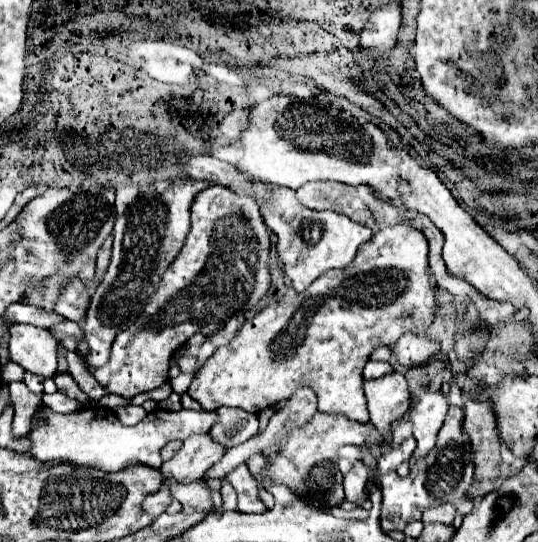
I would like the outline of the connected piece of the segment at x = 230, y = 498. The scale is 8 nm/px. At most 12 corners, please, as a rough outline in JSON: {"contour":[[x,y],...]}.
{"contour":[[223,481],[223,507],[217,512],[237,510],[235,489]]}

